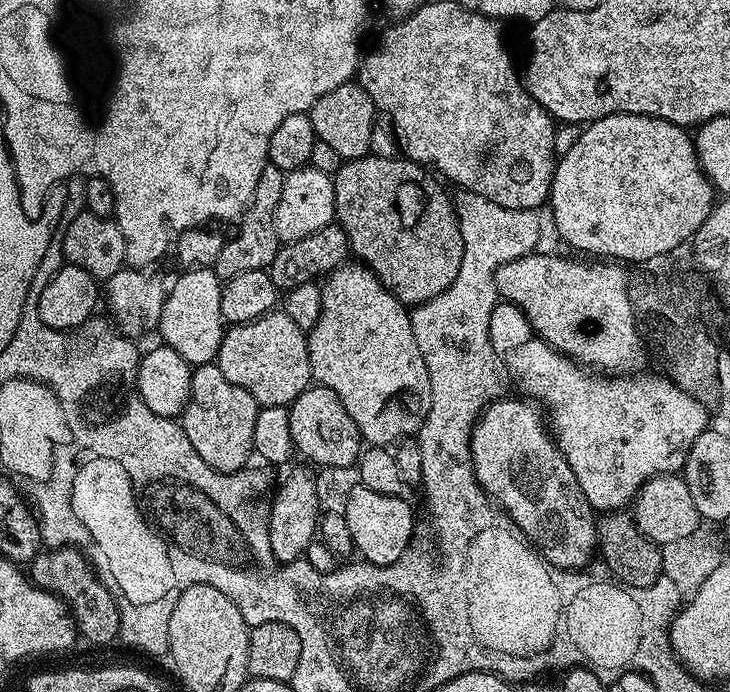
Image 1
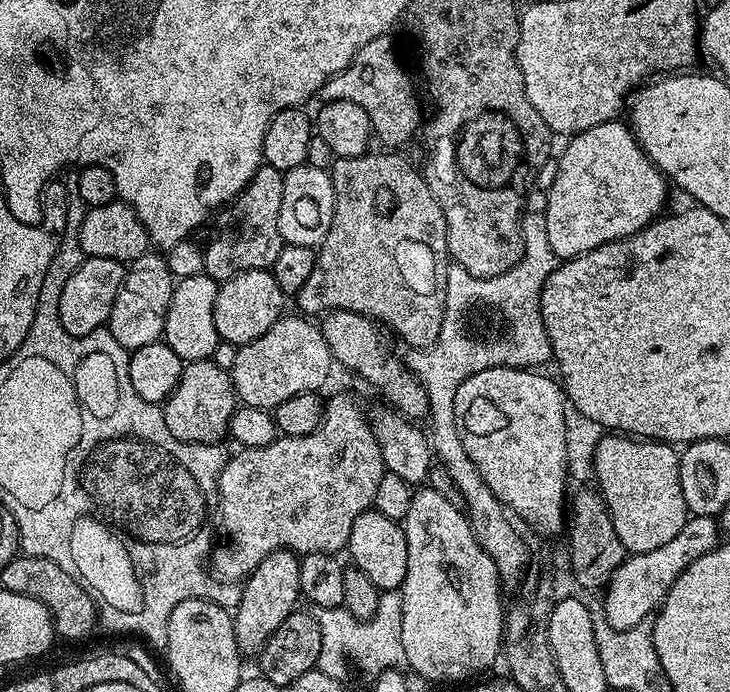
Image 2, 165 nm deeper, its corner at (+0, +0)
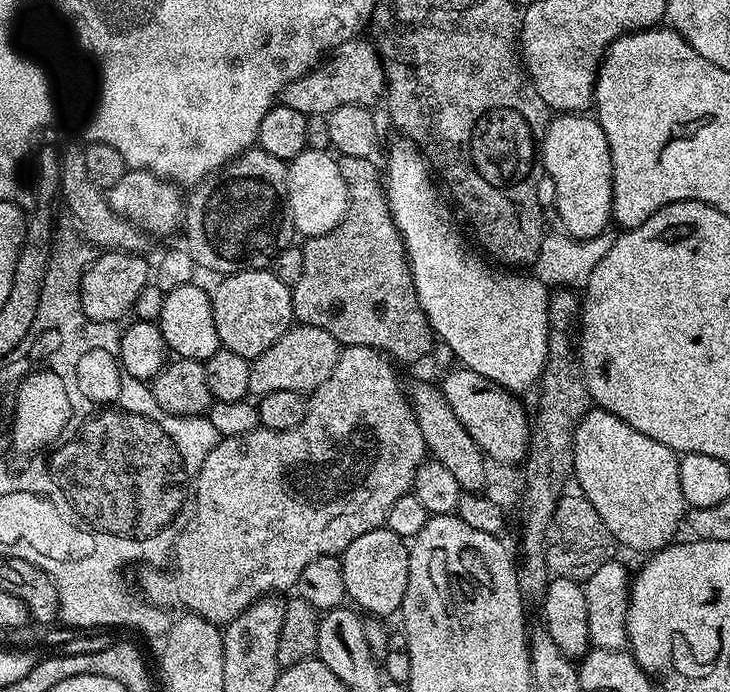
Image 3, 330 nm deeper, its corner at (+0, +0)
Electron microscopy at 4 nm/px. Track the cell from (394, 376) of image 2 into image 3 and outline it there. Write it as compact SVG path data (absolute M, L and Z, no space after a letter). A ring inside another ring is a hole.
M416 384L410 388L410 403L412 413L416 415L418 430L422 430L427 455L442 462L442 466L446 466L446 470L450 470L450 474L458 478L465 493L483 493L488 476L486 457L474 442L474 438L470 438L462 422L458 422L458 414L450 410L450 402L446 402L443 391L437 385L435 388L432 384Z

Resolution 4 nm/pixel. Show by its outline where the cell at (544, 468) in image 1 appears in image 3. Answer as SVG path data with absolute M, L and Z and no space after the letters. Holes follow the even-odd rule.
M463 366L453 367L444 376L442 391L450 410L458 414L458 422L474 438L481 452L489 461L500 466L519 465L523 461L530 439L530 416L524 413L517 397L492 380L479 376L474 370Z

